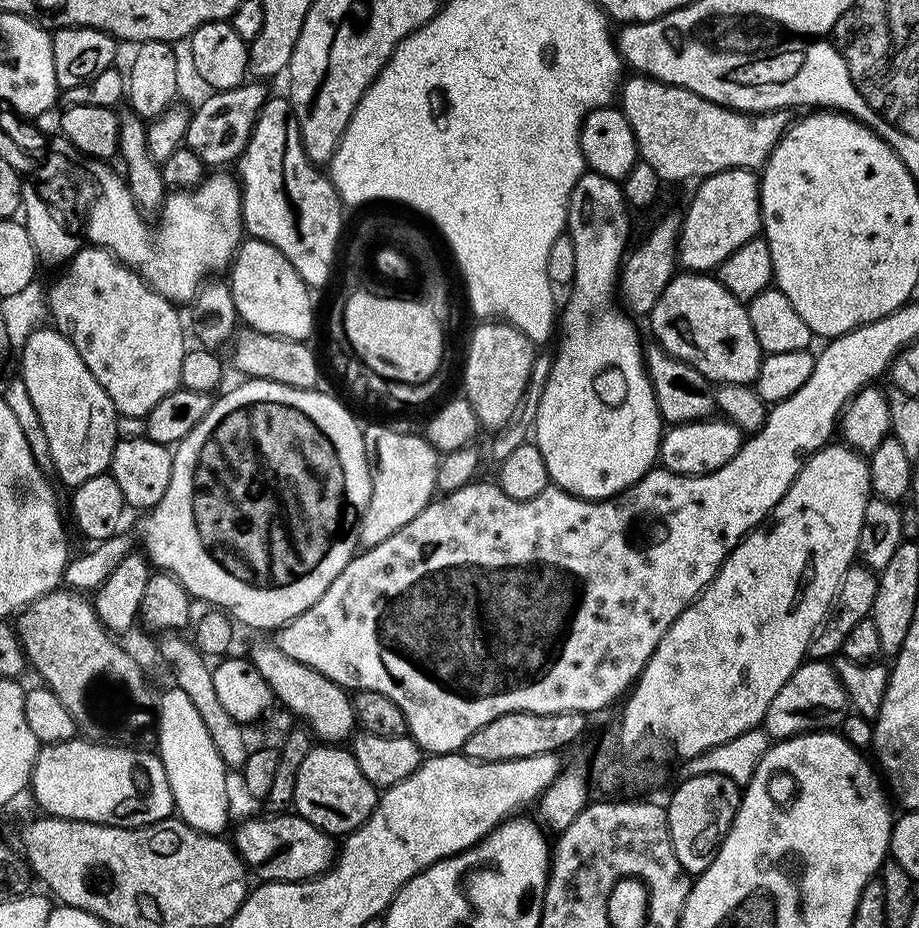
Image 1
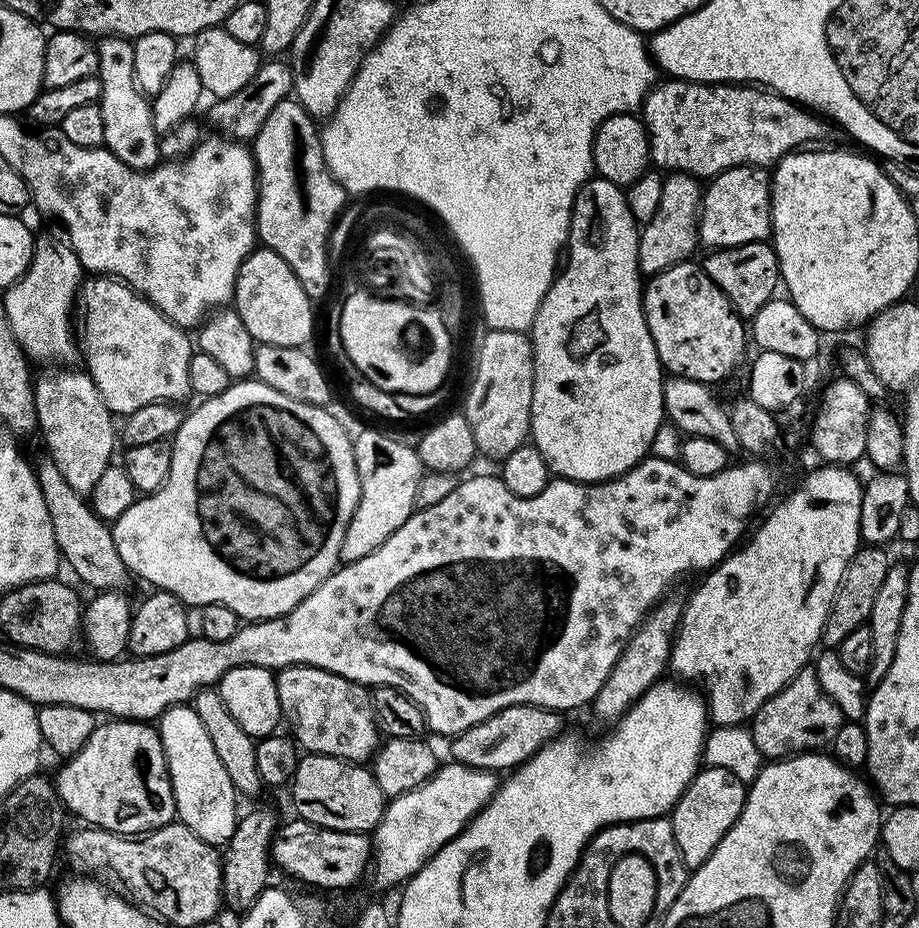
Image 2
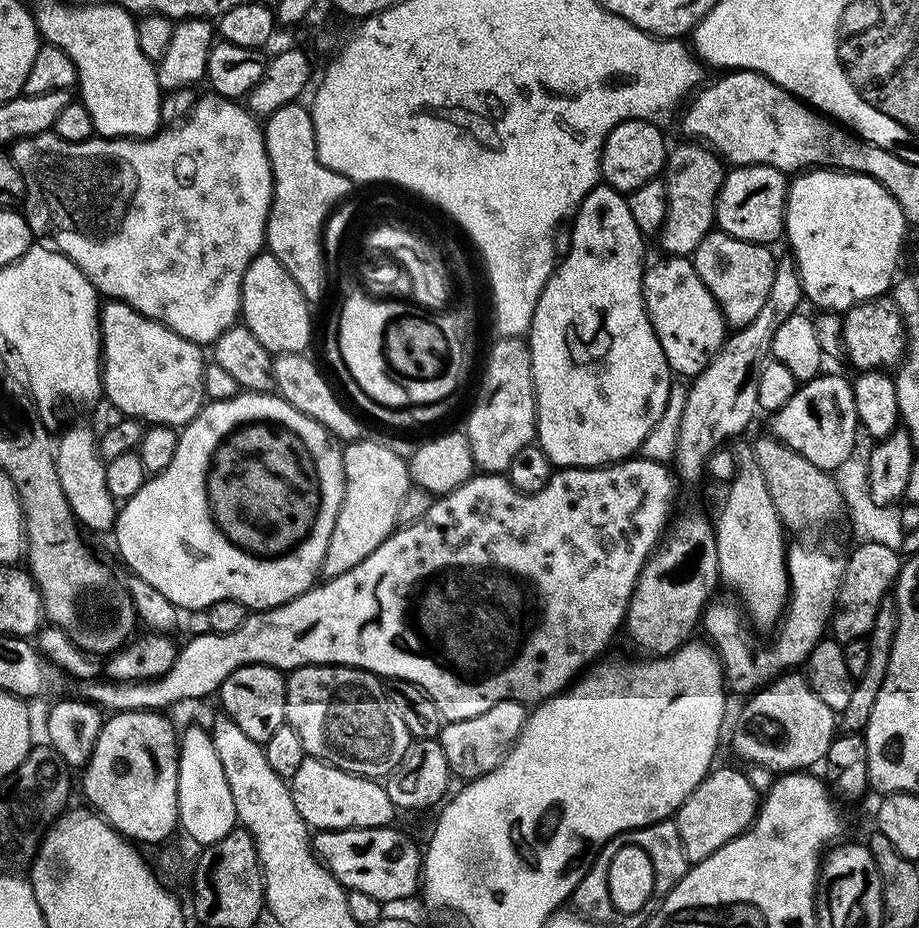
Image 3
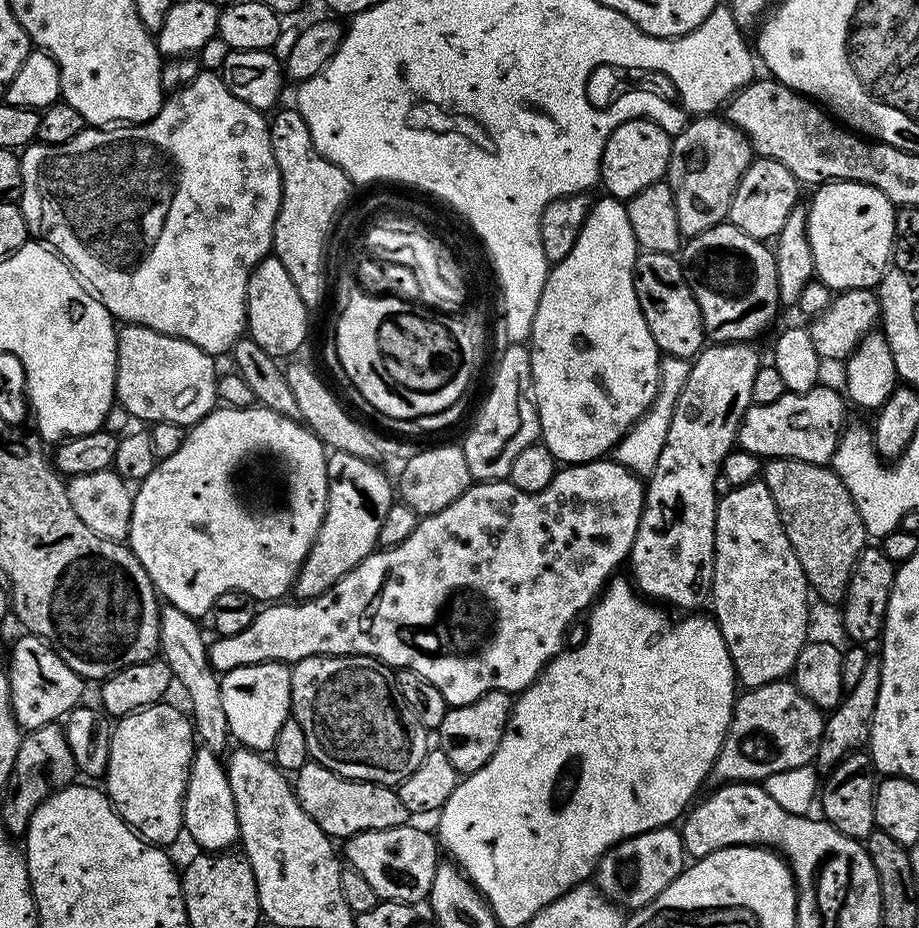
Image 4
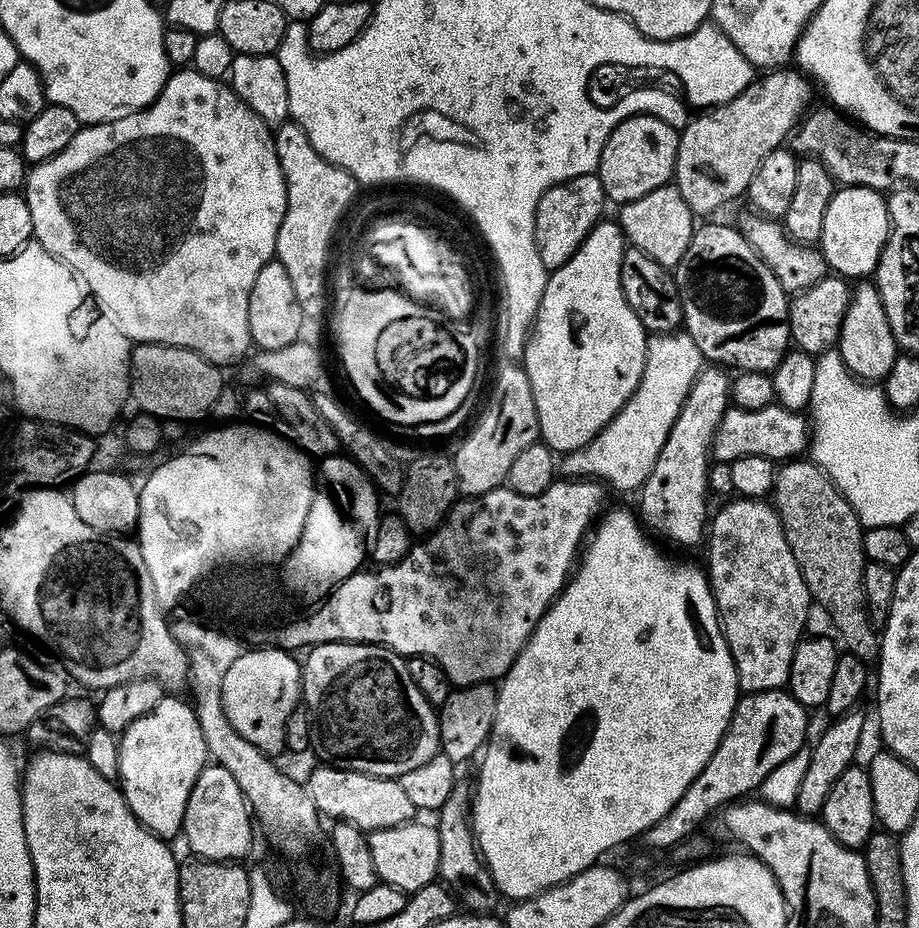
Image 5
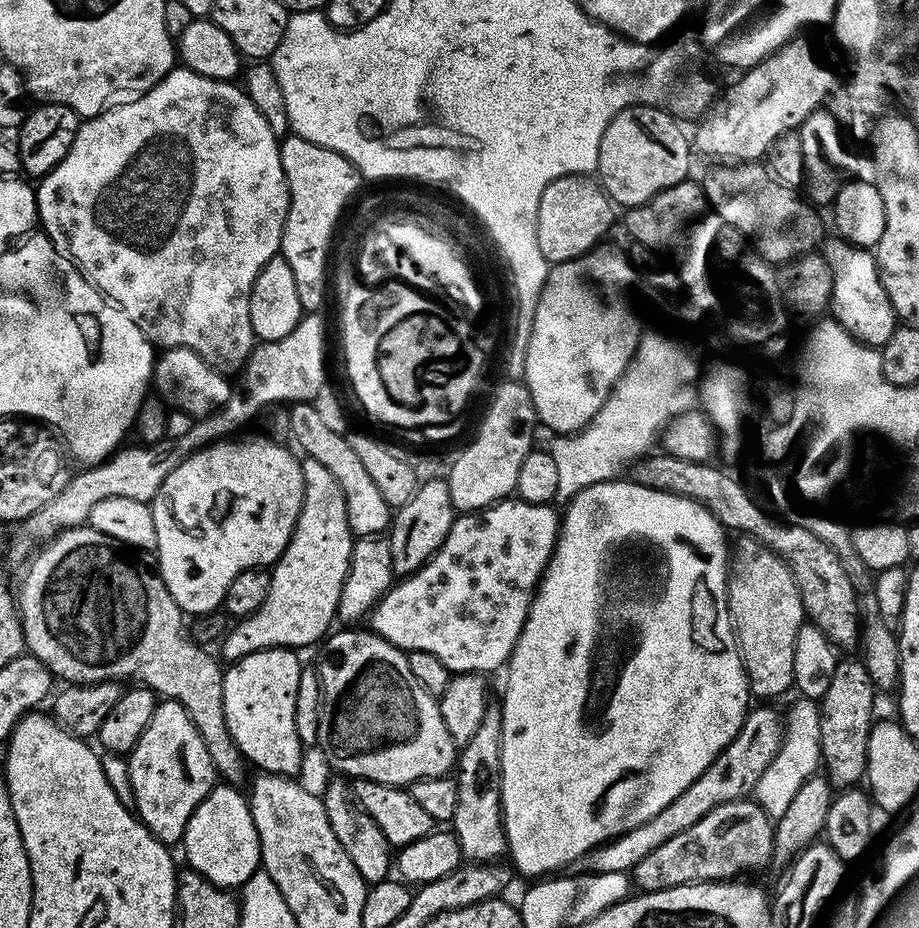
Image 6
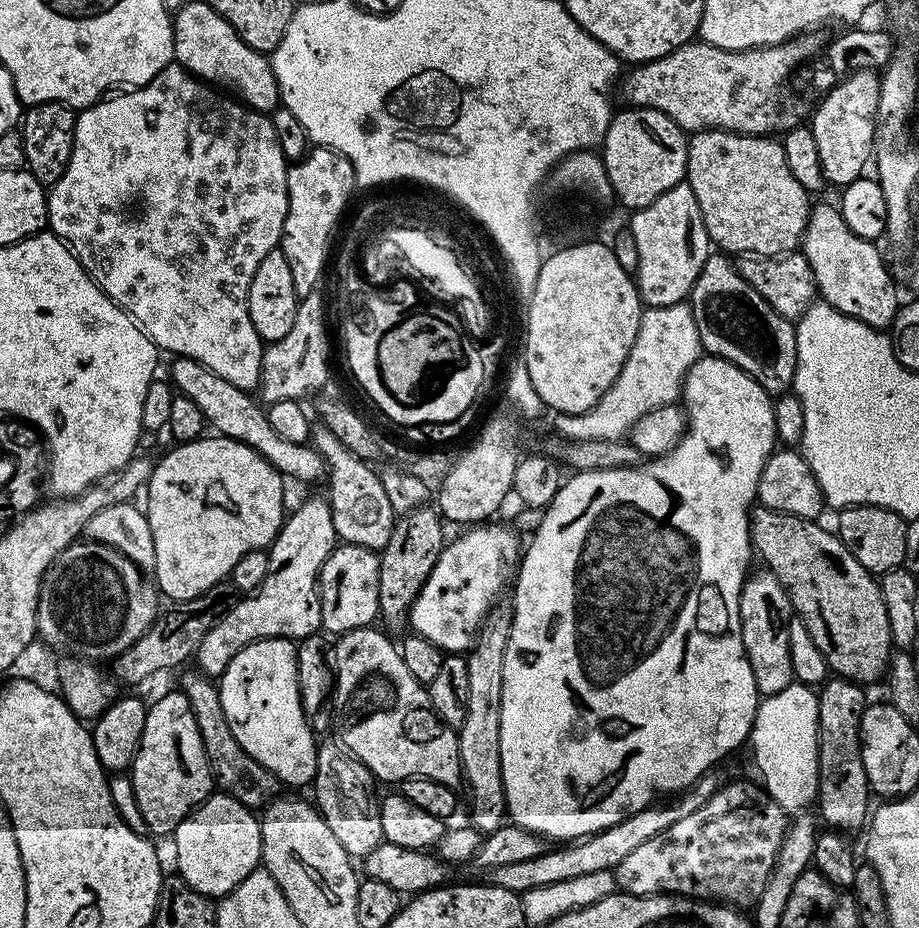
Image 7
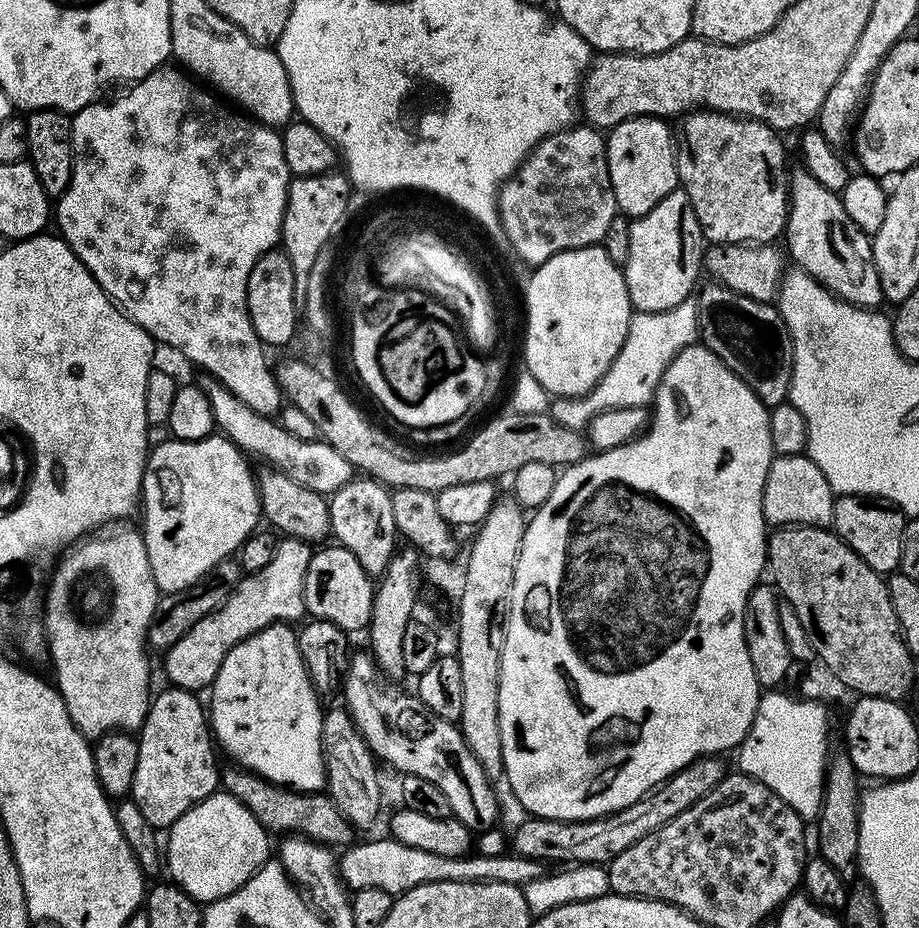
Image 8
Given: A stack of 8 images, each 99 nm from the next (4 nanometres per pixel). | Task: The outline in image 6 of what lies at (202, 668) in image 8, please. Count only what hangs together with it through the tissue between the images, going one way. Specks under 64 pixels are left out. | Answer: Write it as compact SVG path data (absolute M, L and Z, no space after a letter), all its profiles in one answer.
M305 455L300 460L302 482L304 483L304 497L298 514L298 520L292 531L290 542L286 550L271 565L269 578L269 592L265 600L248 616L241 616L223 633L219 641L221 661L235 662L244 656L261 652L267 648L291 648L301 650L307 644L323 641L333 627L332 620L337 619L336 606L340 601L344 578L348 573L348 562L352 553L354 533L350 530L350 522L346 518L346 498L342 498L342 486L338 486L334 474L322 466L314 458Z

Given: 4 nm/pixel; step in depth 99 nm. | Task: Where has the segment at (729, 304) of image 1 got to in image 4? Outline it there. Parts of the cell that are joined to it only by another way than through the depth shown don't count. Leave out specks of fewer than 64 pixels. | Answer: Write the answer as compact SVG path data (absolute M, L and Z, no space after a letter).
M641 251L632 273L642 318L646 318L646 326L650 326L650 334L661 353L691 361L705 347L706 337L702 310L698 310L698 302L686 282L679 259L670 252Z

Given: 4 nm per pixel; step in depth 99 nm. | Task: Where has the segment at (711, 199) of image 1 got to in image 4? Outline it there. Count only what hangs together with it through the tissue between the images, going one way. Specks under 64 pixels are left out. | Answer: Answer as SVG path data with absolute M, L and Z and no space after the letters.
M753 159L752 165L748 167L746 174L742 174L734 190L727 223L750 234L755 240L771 241L782 230L790 210L794 210L794 206L801 199L800 191L800 181L794 178L794 174L790 174L790 170L786 170L786 166L782 166L782 162Z

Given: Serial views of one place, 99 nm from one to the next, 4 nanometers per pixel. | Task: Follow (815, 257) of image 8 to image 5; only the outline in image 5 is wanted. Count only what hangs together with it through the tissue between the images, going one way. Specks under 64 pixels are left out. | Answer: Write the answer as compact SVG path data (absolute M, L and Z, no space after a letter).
M860 282L852 288L852 297L842 318L838 351L842 362L857 380L883 382L894 366L898 349L896 335L890 330L890 318L886 318L886 306L875 283Z

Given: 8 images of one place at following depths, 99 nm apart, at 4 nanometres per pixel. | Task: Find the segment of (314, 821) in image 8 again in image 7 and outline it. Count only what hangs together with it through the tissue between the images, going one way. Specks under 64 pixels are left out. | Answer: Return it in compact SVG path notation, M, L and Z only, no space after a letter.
M199 670L191 671L181 678L178 688L190 702L190 710L194 714L194 722L198 722L198 734L202 734L202 746L206 750L206 758L212 771L213 785L223 795L234 798L242 806L253 810L267 808L273 800L281 795L281 780L273 772L268 772L266 766L262 766L254 758L250 758L250 754L246 754L246 750L242 750L242 746L238 746L238 742L234 738L234 730L230 730L230 722L226 722L226 714L222 710L222 698L220 697L219 687L209 677L205 676L203 672Z

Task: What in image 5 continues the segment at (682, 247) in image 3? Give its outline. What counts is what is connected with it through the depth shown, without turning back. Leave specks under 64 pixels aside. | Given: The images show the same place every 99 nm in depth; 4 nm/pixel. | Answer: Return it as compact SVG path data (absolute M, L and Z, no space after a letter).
M772 70L761 78L753 79L750 86L746 86L746 90L742 90L742 94L738 94L738 98L734 98L730 102L725 104L718 104L715 108L709 108L701 111L699 114L693 115L688 121L688 125L685 128L679 129L680 141L678 142L678 158L676 159L676 174L674 177L674 186L682 194L682 198L686 198L686 204L690 206L690 210L697 217L708 218L711 212L719 210L723 204L728 204L731 200L736 200L747 193L750 182L754 178L754 174L758 174L758 166L762 166L762 162L766 158L766 154L770 154L775 148L781 147L791 137L792 133L796 131L801 120L804 119L806 113L809 111L812 100L812 88L814 84L811 79L805 73L799 70L793 70L793 72L784 72L788 70Z

